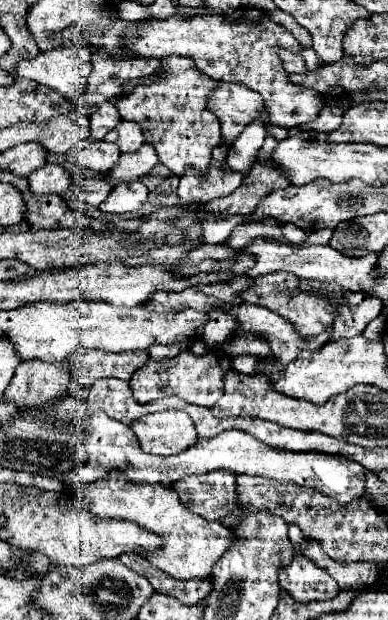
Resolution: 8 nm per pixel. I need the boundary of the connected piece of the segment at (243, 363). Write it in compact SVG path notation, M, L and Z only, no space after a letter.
M244 354L244 356L236 356L236 358L232 358L232 368L234 370L238 370L238 372L244 372L244 374L256 374L256 368L258 368L258 356L248 356L248 354Z

